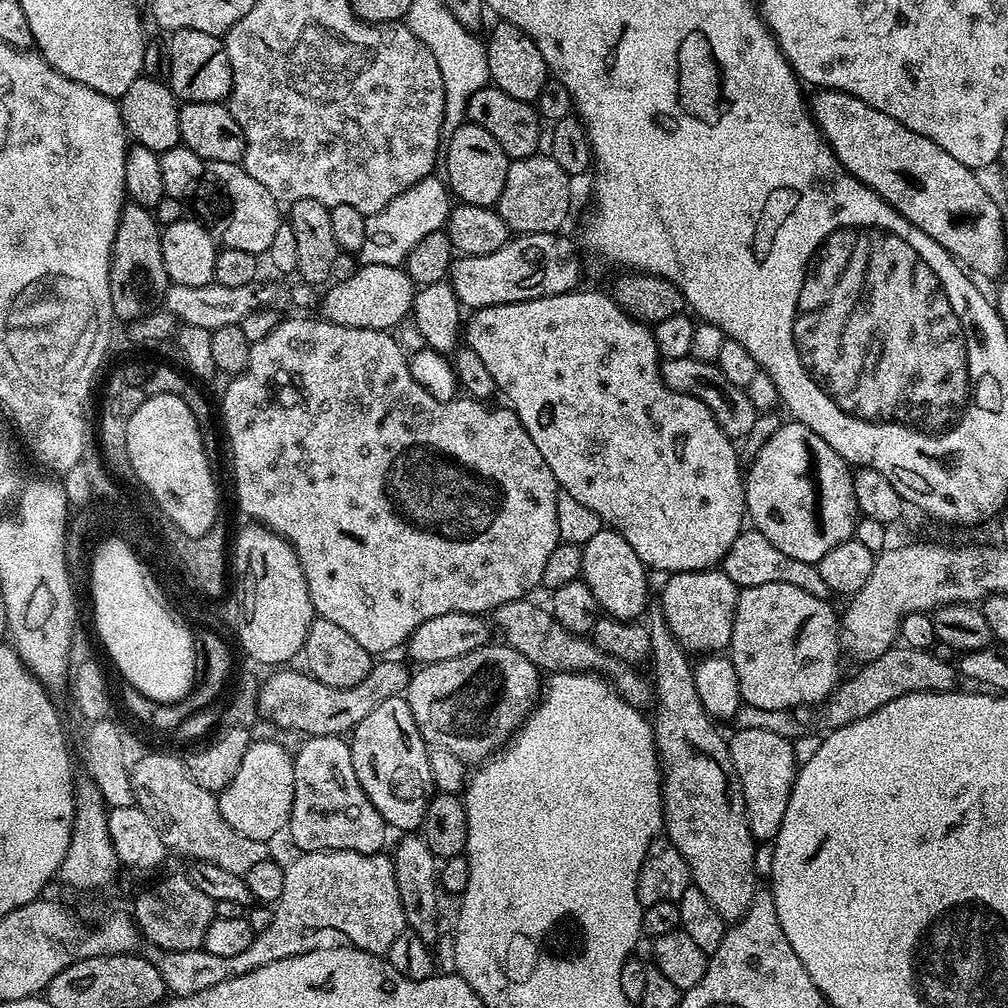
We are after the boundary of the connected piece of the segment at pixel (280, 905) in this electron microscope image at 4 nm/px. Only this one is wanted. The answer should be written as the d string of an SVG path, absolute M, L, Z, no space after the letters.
M306 852L297 857L292 865L284 868L282 898L278 898L272 908L270 926L255 933L250 947L242 950L242 954L221 958L219 954L204 951L203 947L185 952L167 952L153 946L143 949L142 955L156 967L158 974L162 974L165 989L172 996L198 994L258 966L302 954L306 951L304 935L319 928L333 928L341 932L353 948L387 953L394 938L398 938L398 934L406 928L393 861L384 854L367 856L361 852Z

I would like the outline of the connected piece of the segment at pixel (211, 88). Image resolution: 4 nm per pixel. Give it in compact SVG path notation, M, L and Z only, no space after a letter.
M178 30L171 33L168 53L172 56L172 65L167 83L177 101L215 104L227 101L232 90L232 71L228 50L221 37L202 34L202 30Z

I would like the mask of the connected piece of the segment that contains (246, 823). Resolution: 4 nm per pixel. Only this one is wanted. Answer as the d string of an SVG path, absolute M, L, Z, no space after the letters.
M257 739L246 750L234 782L226 786L216 796L218 810L226 820L226 826L238 830L245 838L254 838L272 842L279 832L288 826L290 810L294 802L294 766L293 757L280 744L272 740Z

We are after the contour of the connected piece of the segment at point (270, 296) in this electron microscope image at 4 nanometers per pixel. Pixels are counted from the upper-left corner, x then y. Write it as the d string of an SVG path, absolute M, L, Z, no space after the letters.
M215 282L198 287L172 284L165 292L162 304L165 311L176 315L181 323L214 330L239 324L252 312L276 308L283 298L284 294L278 285L263 282L246 286L222 286Z

